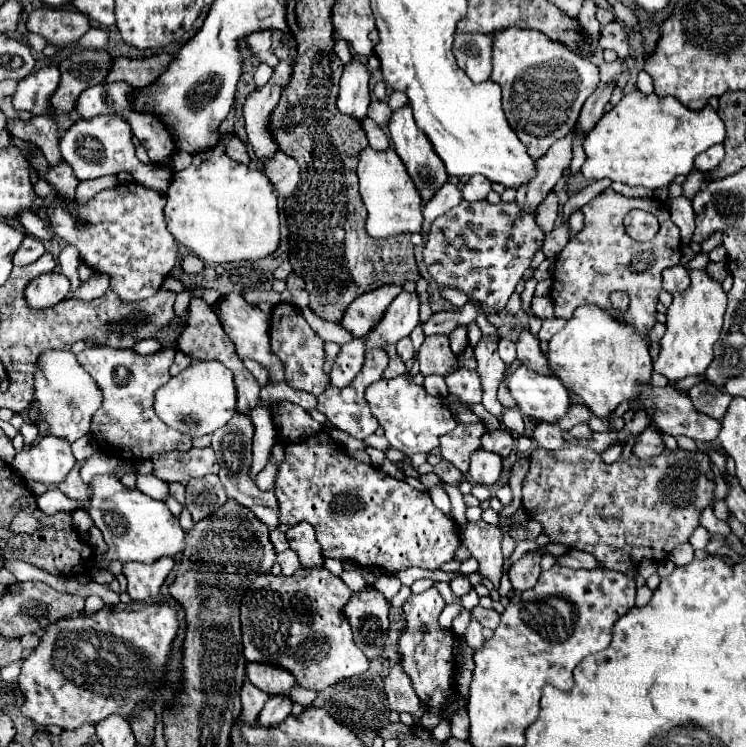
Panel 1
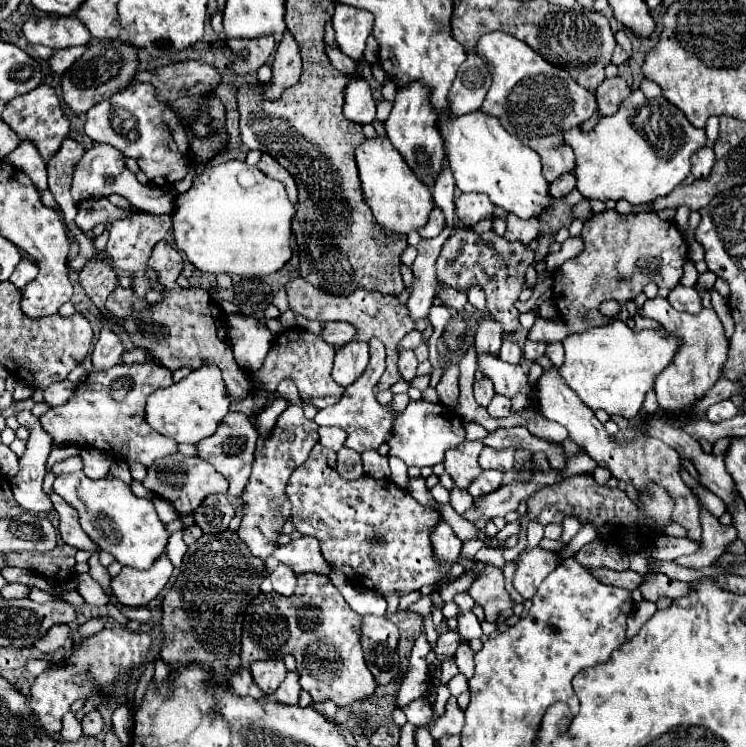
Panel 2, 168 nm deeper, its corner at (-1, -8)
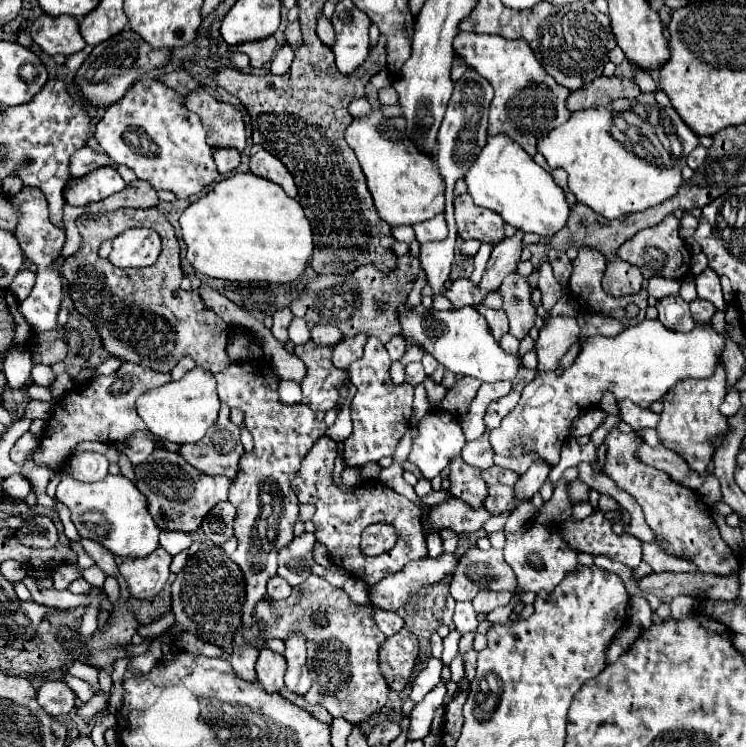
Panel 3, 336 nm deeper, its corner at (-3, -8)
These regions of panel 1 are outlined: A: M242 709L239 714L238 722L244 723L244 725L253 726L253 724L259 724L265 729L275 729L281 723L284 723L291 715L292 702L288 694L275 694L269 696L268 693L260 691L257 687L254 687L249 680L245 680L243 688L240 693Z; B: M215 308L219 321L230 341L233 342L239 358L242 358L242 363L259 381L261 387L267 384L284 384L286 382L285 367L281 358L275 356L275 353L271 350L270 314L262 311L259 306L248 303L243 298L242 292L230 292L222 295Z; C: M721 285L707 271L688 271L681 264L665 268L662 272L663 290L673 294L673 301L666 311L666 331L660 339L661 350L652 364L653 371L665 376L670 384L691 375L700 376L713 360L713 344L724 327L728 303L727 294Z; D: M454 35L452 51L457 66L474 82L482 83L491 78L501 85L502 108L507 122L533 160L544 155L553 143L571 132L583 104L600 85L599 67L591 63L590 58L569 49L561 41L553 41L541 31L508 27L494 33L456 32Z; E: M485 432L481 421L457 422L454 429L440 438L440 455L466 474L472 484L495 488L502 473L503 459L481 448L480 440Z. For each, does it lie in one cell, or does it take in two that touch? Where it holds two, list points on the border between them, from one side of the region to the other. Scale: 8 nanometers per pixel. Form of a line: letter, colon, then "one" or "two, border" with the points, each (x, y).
A: two, border (270, 696), (258, 714), (258, 723)
B: two, border (242, 358), (248, 357), (258, 362), (268, 372), (268, 383)
C: two, border (689, 271), (688, 287), (677, 290), (673, 294)
D: two, border (494, 33), (491, 54), (491, 77)
E: two, border (480, 448), (469, 457), (467, 474)

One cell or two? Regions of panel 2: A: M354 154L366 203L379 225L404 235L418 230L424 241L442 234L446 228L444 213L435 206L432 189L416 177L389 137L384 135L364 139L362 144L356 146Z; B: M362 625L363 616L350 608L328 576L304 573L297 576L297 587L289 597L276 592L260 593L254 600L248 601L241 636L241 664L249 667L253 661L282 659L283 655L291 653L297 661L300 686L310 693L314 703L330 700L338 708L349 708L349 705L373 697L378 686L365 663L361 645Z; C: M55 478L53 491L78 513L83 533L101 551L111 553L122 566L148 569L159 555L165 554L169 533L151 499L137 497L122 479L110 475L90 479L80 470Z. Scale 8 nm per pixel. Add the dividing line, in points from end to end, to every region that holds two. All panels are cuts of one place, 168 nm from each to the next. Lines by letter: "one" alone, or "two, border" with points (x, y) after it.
A: two, border (435, 206), (429, 213), (426, 222), (417, 229)
B: one
C: one

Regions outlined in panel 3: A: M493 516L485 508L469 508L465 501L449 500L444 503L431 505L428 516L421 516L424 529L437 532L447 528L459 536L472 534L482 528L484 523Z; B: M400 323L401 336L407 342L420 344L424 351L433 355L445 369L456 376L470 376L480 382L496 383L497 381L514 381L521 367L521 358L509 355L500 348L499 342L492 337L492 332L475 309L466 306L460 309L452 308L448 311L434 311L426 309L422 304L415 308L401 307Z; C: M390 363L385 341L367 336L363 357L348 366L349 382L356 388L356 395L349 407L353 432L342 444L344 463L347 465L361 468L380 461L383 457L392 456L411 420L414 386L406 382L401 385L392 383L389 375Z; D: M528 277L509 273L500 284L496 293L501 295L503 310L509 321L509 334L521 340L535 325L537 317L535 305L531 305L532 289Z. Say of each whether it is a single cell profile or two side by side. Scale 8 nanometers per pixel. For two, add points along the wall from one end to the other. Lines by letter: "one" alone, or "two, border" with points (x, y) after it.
A: one
B: one
C: one
D: one

